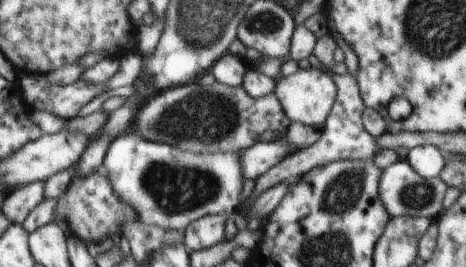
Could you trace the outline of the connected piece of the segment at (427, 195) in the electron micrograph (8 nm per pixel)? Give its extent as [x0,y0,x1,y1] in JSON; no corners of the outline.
[379,159,448,219]

